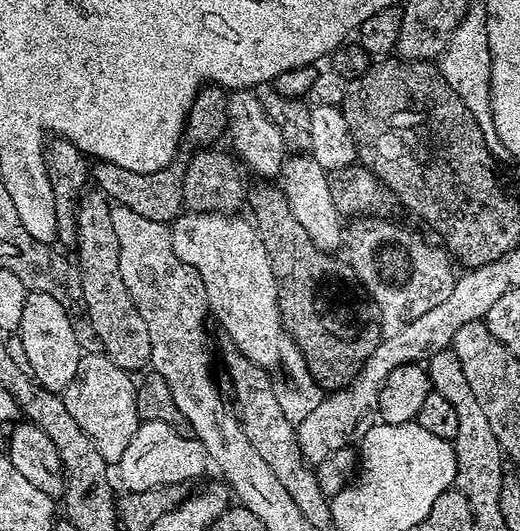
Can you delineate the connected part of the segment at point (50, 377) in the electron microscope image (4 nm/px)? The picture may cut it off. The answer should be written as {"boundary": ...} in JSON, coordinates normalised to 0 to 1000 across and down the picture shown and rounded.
{"boundary":[[[56,552],[50,580],[42,580],[42,610],[35,623],[38,635],[37,665],[46,665],[44,680],[63,712],[81,731],[119,738],[142,716],[154,684],[154,644],[142,633],[142,618],[135,595],[104,565],[104,557]]]}

